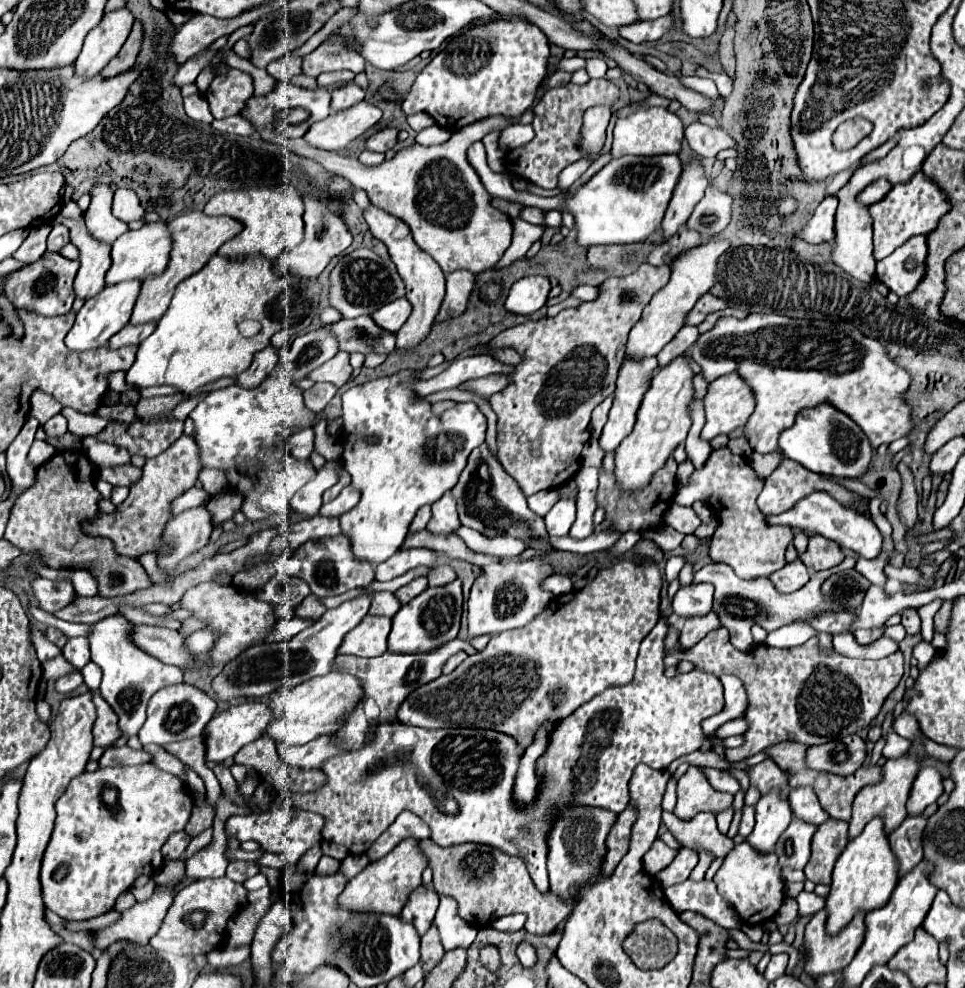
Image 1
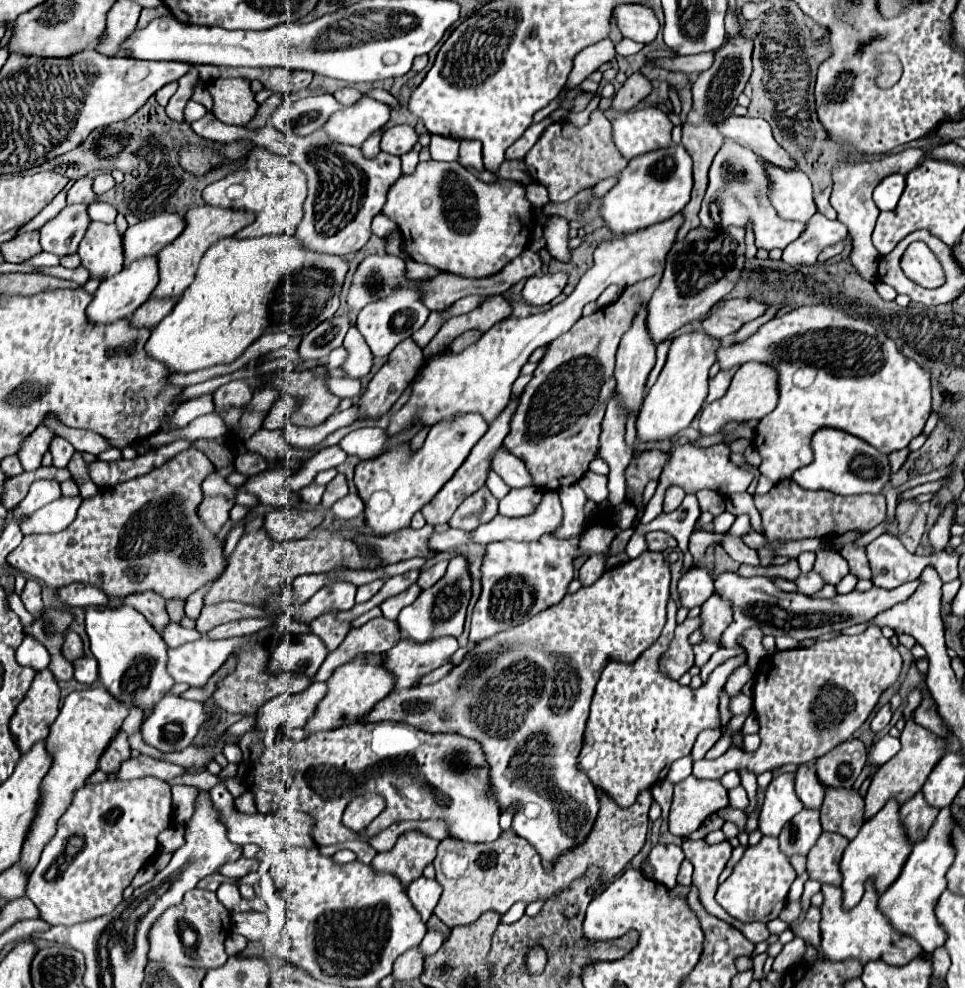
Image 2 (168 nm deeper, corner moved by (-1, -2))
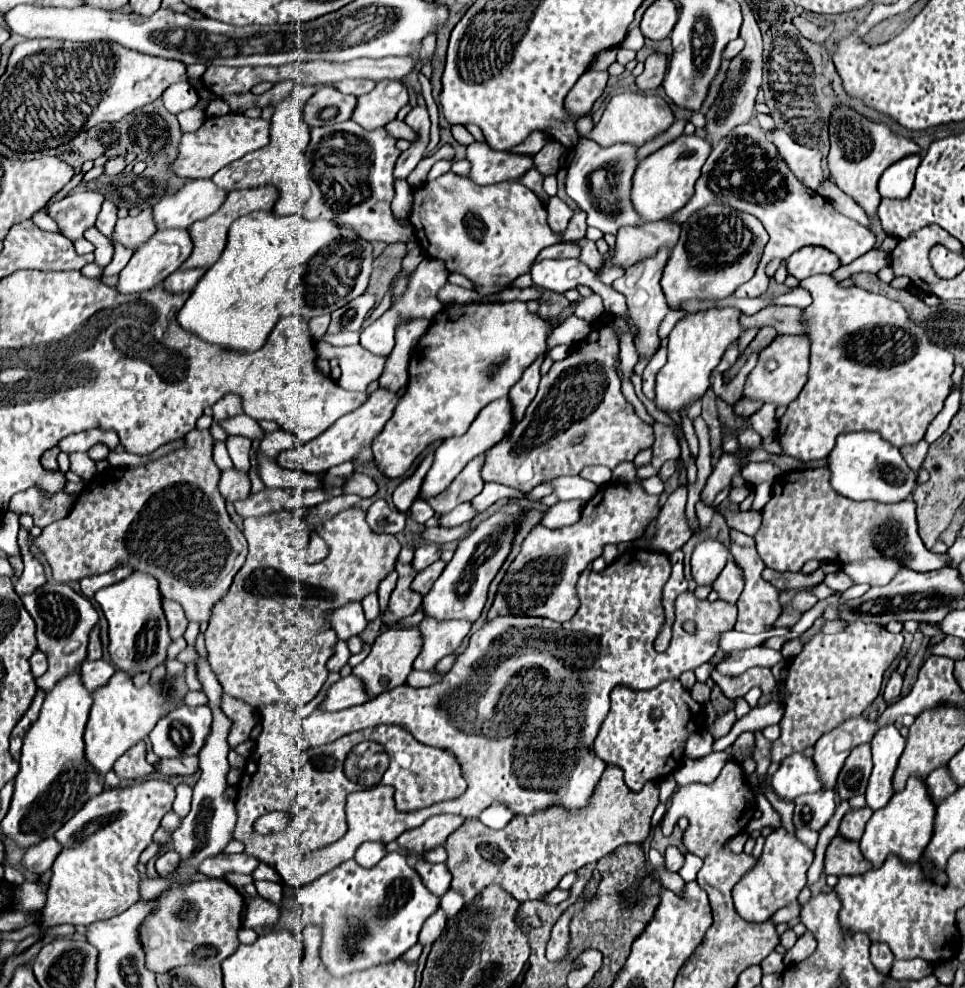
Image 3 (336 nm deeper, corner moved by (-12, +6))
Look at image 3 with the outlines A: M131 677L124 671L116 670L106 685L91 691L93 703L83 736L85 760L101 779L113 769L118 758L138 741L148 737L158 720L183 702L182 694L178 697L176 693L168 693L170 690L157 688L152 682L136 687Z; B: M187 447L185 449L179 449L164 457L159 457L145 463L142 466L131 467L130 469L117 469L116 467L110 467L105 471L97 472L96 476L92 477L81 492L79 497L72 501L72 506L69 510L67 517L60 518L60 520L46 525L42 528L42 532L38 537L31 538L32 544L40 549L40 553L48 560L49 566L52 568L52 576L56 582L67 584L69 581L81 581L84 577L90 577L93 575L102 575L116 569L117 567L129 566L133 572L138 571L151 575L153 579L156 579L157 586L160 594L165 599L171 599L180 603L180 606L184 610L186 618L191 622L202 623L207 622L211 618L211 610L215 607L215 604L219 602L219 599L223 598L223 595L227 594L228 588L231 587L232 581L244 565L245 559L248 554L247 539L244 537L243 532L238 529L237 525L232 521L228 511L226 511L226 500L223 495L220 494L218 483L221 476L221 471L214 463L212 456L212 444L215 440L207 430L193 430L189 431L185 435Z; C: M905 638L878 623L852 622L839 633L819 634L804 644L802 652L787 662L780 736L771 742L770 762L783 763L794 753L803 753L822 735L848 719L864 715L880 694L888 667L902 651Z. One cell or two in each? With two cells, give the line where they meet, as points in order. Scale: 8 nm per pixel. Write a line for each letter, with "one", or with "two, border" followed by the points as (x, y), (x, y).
A: one
B: one
C: one

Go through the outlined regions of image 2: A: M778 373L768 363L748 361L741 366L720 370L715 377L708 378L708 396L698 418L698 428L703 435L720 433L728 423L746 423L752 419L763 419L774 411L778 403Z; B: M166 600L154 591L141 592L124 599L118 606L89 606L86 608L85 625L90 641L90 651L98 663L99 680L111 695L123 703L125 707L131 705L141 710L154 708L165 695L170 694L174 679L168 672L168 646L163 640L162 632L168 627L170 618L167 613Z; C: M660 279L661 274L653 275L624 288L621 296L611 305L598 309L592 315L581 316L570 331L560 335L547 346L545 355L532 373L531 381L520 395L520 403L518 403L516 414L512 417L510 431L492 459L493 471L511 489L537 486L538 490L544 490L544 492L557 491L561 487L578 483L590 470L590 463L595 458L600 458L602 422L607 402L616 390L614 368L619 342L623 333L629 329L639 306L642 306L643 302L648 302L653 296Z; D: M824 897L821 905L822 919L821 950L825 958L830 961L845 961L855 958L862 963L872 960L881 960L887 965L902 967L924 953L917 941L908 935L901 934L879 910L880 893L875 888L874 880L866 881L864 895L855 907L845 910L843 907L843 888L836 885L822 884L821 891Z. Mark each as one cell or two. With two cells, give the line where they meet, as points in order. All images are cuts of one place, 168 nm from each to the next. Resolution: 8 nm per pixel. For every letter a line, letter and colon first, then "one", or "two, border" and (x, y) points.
A: two, border (738, 366), (722, 395), (715, 400), (707, 402)
B: two, border (123, 601), (135, 608), (161, 634)
C: two, border (503, 445), (505, 449), (514, 454), (524, 464), (534, 485)
D: one

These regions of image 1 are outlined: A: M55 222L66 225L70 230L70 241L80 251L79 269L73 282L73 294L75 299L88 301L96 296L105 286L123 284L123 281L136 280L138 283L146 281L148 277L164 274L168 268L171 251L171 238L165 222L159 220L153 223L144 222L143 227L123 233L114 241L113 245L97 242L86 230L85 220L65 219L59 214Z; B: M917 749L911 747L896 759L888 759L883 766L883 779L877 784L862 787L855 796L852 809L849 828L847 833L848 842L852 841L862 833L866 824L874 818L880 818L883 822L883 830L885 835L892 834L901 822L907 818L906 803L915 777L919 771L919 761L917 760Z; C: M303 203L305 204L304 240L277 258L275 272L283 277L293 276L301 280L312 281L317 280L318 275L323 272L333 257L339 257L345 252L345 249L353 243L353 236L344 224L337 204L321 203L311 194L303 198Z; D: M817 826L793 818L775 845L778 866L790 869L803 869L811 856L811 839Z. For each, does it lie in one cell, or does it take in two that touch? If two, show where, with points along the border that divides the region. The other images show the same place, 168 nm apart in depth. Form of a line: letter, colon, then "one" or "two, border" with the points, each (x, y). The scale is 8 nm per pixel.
A: two, border (111, 245), (110, 264), (103, 279), (105, 285)
B: one
C: one
D: one

